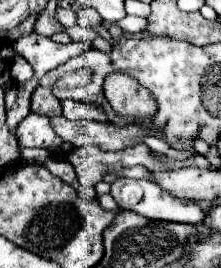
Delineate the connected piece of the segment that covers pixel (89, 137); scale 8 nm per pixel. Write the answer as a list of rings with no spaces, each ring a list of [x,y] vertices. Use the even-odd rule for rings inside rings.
[[[53,116],[51,128],[63,140],[77,146],[97,144],[103,150],[121,150],[127,146],[135,146],[141,138],[149,136],[137,124],[129,124],[117,128],[113,124],[99,124],[95,120],[67,120],[65,116]]]

